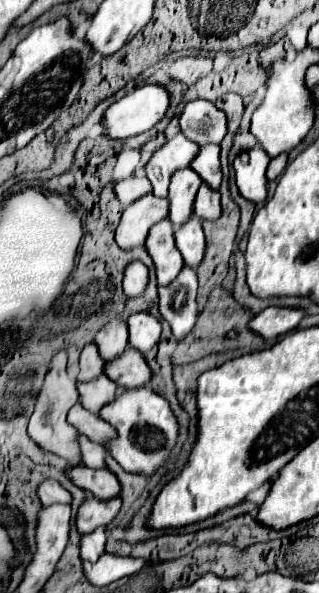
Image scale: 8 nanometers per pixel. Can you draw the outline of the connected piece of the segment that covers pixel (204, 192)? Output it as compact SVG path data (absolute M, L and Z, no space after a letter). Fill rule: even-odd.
M206 183L198 189L196 201L194 201L194 213L198 213L200 219L218 219L222 215L222 205L220 205L220 193L210 189Z

